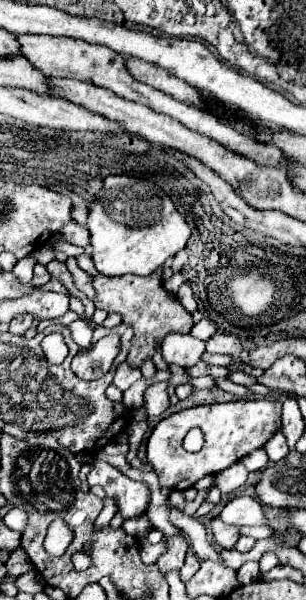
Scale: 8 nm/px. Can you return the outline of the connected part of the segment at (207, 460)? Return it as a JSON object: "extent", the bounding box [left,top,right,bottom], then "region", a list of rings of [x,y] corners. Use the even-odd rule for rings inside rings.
{"extent":[146,399,282,491],"region":[[[250,399],[218,405],[200,405],[172,413],[170,417],[162,419],[150,433],[146,441],[146,463],[158,473],[162,487],[178,491],[190,489],[200,477],[216,475],[218,471],[240,461],[254,449],[262,447],[276,431],[280,431],[280,409],[282,403],[276,399]],[[192,427],[202,429],[206,439],[200,453],[188,453],[182,447],[182,439]]]}

